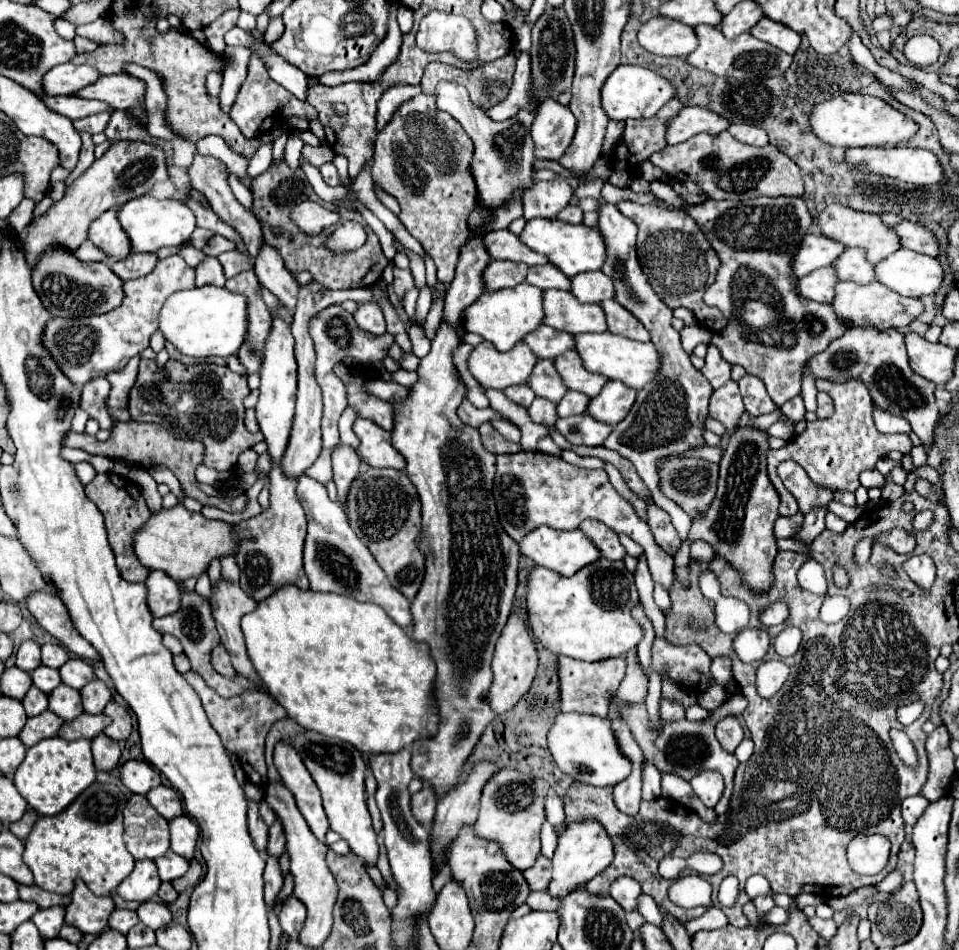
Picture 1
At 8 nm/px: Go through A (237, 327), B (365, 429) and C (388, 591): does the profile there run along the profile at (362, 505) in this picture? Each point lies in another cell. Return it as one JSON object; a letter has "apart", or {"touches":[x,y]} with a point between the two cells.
{"A":"apart","B":{"touches":[384,467]},"C":{"touches":[373,556]}}

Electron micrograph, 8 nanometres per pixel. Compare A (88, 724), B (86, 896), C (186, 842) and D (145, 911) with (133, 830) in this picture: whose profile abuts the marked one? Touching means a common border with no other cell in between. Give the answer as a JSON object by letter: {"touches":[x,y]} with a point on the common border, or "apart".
{"A":"apart","B":"apart","C":{"touches":[169,835]},"D":"apart"}

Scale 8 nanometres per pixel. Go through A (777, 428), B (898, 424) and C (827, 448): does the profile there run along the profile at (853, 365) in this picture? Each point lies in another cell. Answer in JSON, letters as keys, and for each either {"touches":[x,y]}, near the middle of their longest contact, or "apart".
{"A":"apart","B":{"touches":[895,414]},"C":{"touches":[849,380]}}

